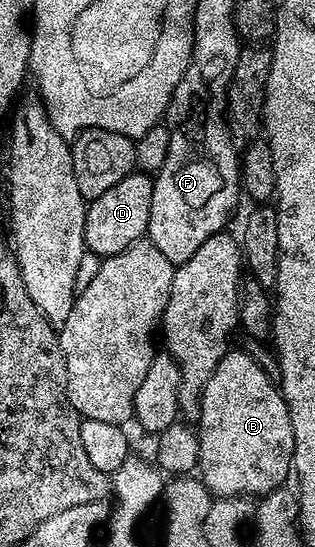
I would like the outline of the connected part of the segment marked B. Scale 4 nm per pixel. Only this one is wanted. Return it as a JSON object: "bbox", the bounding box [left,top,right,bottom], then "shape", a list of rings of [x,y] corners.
{"bbox":[198,349,294,497],"shape":[[[229,349],[218,361],[200,398],[198,478],[216,497],[263,497],[289,482],[294,429],[277,384],[247,350]]]}

